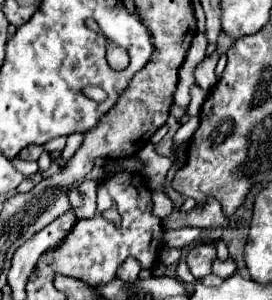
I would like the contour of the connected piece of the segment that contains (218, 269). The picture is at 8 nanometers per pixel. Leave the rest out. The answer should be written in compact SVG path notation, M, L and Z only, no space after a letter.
M228 257L226 261L220 261L220 259L214 259L212 261L212 273L218 275L218 277L222 277L222 279L232 277L234 271L236 271L236 263L234 263L232 257Z

